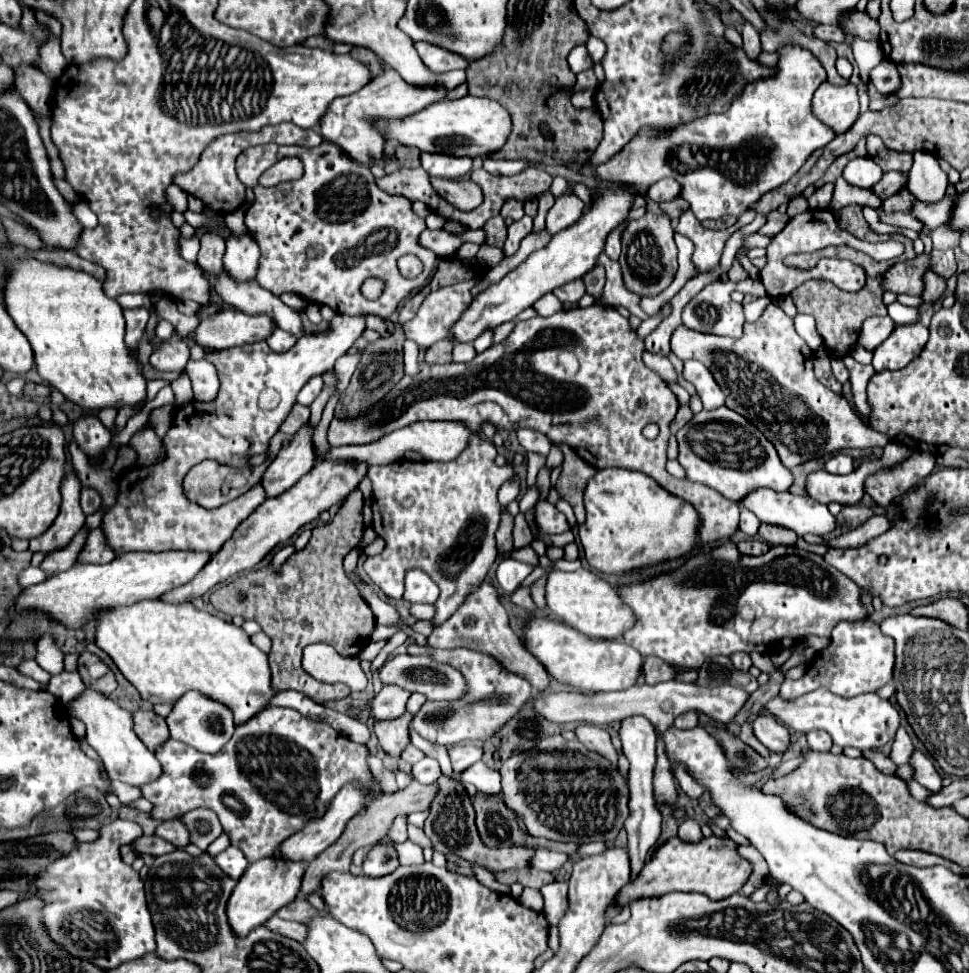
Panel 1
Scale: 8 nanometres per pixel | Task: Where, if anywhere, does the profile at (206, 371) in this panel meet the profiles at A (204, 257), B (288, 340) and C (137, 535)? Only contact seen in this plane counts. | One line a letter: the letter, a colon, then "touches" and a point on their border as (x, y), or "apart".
A: apart
B: apart
C: touches (218, 381)

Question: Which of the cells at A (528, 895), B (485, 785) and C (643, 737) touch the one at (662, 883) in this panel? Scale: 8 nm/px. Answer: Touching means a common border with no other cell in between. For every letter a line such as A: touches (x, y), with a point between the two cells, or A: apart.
A: apart
B: apart
C: touches (640, 870)

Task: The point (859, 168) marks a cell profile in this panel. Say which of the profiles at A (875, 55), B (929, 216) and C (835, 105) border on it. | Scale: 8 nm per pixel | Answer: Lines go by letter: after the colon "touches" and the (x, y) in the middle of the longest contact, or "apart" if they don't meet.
A: apart
B: apart
C: apart

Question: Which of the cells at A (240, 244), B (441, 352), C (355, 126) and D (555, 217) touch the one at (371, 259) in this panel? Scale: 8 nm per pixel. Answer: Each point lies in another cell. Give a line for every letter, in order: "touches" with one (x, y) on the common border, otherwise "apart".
A: touches (259, 250)
B: apart
C: touches (347, 153)
D: apart

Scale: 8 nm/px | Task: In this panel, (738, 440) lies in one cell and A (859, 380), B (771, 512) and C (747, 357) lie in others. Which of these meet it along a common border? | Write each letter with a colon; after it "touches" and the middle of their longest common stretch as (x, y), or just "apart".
A: apart
B: touches (759, 488)
C: touches (761, 432)

